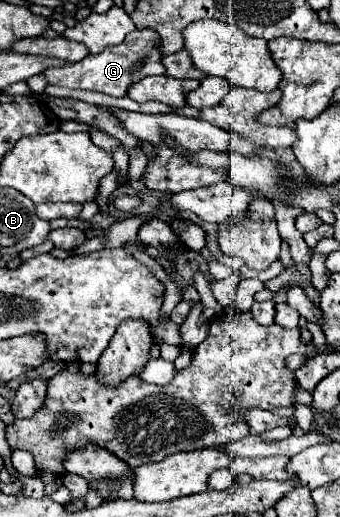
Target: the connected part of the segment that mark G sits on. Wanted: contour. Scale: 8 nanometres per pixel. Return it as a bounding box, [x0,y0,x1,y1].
[44,27,166,97]

